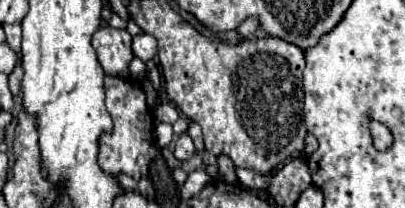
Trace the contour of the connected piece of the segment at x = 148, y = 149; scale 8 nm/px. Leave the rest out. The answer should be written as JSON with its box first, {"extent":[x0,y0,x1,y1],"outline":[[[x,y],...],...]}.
{"extent":[99,77,159,181],"outline":[[[105,77],[105,107],[113,119],[113,131],[103,133],[99,137],[99,167],[107,175],[119,175],[127,173],[135,181],[139,181],[147,169],[151,159],[159,153],[151,139],[151,129],[147,127],[147,103],[145,103],[145,93],[139,83],[133,79],[121,79],[121,77]]]}

